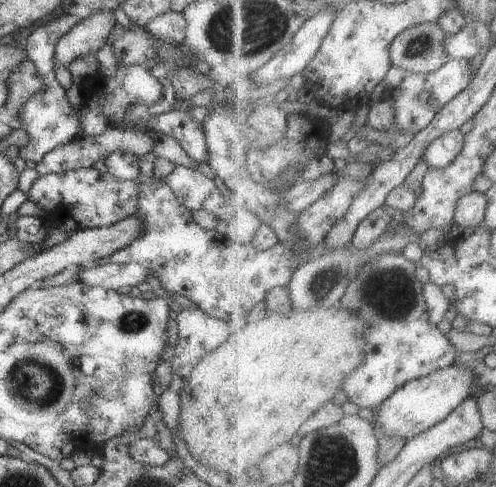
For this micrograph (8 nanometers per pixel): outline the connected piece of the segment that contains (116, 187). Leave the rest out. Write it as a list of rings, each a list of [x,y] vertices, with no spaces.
[[[80,168],[39,177],[30,188],[27,200],[46,212],[41,219],[47,231],[58,228],[64,232],[76,233],[80,229],[112,226],[134,215],[138,206],[138,184],[118,180],[109,173],[100,174],[94,168]]]

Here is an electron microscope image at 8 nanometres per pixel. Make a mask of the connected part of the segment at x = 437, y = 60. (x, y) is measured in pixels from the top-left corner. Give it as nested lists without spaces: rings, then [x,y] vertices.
[[[426,22],[404,30],[390,48],[394,65],[414,74],[440,70],[452,59],[448,52],[448,46],[446,46],[448,35],[439,22]]]

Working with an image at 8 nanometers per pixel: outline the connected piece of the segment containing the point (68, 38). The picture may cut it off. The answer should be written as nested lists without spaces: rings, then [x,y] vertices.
[[[97,11],[82,18],[66,36],[60,38],[55,49],[55,66],[68,67],[78,56],[95,54],[106,43],[117,24],[116,16],[108,11]]]

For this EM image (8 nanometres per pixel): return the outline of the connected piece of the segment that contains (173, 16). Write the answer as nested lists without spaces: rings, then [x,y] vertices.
[[[166,12],[154,16],[145,29],[165,43],[182,45],[186,39],[186,20],[180,12]]]

